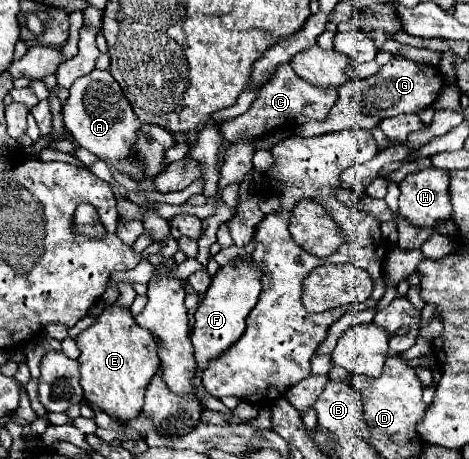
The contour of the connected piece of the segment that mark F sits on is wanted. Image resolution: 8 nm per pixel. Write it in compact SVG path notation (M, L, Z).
M244 257L238 267L232 267L228 263L212 279L208 291L204 293L202 303L198 305L194 313L196 323L192 331L192 347L194 347L194 359L196 359L198 373L206 371L206 367L210 365L210 361L214 361L214 357L222 355L222 351L230 349L240 339L240 335L244 335L246 317L258 303L258 295L262 291L258 273L260 271L252 265L252 261Z

